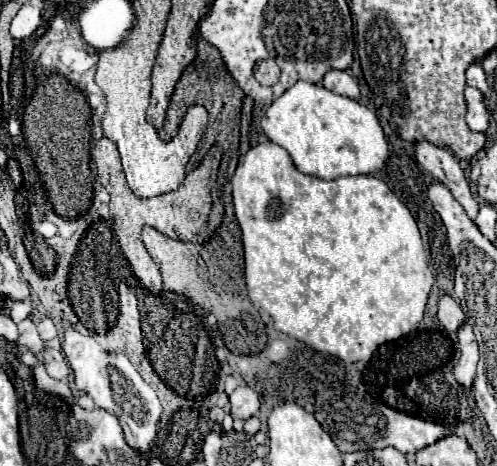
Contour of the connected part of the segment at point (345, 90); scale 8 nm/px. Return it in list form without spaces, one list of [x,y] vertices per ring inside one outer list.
[[[330,70],[326,76],[324,76],[324,88],[336,92],[336,94],[342,94],[342,96],[348,96],[352,100],[358,100],[360,98],[360,90],[358,90],[358,84],[354,82],[354,78],[344,72],[344,70]]]

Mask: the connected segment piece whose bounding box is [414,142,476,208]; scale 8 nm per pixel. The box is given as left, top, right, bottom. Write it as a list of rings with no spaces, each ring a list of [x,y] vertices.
[[[418,142],[414,144],[414,148],[420,166],[428,170],[438,182],[446,184],[456,200],[460,200],[466,208],[468,204],[476,202],[470,184],[458,164],[458,158],[452,152],[448,152],[446,148],[438,148],[430,142]]]

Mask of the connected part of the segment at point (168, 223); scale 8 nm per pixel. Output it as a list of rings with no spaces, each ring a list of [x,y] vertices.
[[[108,138],[98,140],[98,144],[96,144],[94,152],[92,152],[92,158],[96,162],[100,182],[110,192],[110,212],[112,212],[112,220],[114,220],[114,232],[118,236],[120,248],[122,248],[124,256],[128,258],[134,274],[140,278],[140,282],[150,292],[160,292],[162,290],[162,276],[160,276],[160,270],[156,268],[156,262],[148,256],[144,244],[140,242],[142,226],[146,226],[146,224],[154,226],[158,232],[168,234],[174,240],[194,240],[198,236],[198,230],[208,222],[208,214],[210,214],[212,205],[211,184],[216,176],[216,174],[213,174],[218,172],[221,157],[222,155],[218,149],[212,147],[204,156],[202,164],[184,178],[184,182],[182,182],[182,186],[178,190],[144,200],[144,198],[138,198],[128,188],[122,166],[120,166],[120,156],[118,156],[116,144],[112,140],[108,140]]]

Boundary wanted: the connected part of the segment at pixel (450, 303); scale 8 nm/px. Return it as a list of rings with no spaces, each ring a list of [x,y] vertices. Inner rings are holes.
[[[444,296],[438,302],[438,320],[440,320],[440,324],[442,324],[442,328],[446,332],[458,332],[460,326],[464,324],[466,316],[464,316],[460,304],[454,298]]]

